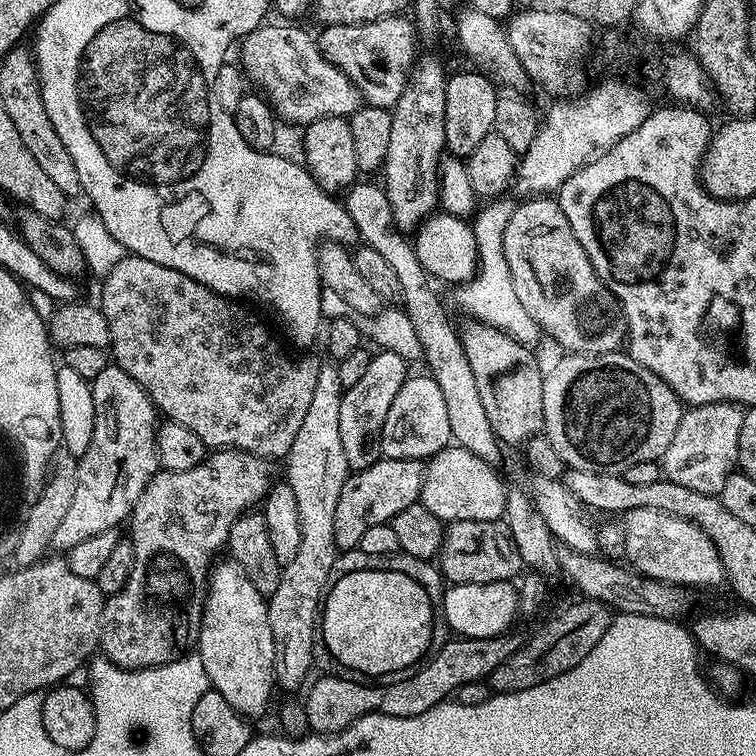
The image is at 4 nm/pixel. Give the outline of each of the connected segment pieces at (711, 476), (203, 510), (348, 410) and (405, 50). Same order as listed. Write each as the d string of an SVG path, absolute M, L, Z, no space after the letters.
M735 402L689 407L680 419L678 438L672 439L674 458L662 460L662 468L670 468L667 479L677 489L719 494L726 478L738 464L744 414L745 409Z
M222 448L205 455L204 461L193 468L187 468L186 470L160 470L152 481L146 485L145 489L142 490L141 497L138 498L137 504L133 506L130 517L130 525L132 524L130 563L132 569L126 578L124 587L119 592L109 595L104 602L99 651L104 652L105 657L103 656L103 659L108 664L117 664L119 668L129 670L134 668L157 668L163 664L183 659L184 656L189 655L201 643L206 597L210 592L210 573L213 571L214 561L217 559L215 556L223 548L225 551L226 545L232 540L234 522L238 522L245 512L249 511L253 506L259 505L264 497L268 495L268 490L274 483L271 466L273 465L267 459L256 456L254 453L243 452L237 448Z
M377 351L368 361L366 374L354 382L354 386L343 389L340 398L340 409L338 410L338 435L342 437L342 450L346 454L346 462L349 469L359 470L369 468L375 460L381 459L381 436L383 434L384 423L390 411L390 404L394 401L394 396L398 394L401 384L408 379L410 371L406 361L396 353L387 351Z
M393 14L366 23L328 24L318 33L321 54L345 72L360 91L361 97L371 106L394 107L415 67L420 36L415 23L403 16Z

